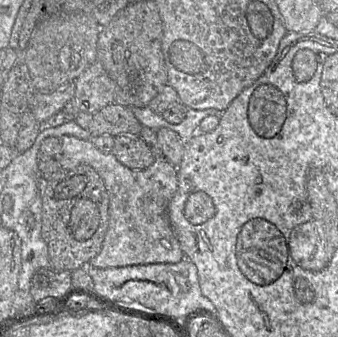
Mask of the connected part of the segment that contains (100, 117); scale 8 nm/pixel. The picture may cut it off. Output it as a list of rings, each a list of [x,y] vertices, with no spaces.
[[[111,104],[93,114],[87,130],[93,138],[101,135],[115,137],[121,134],[140,135],[142,127],[130,107]]]

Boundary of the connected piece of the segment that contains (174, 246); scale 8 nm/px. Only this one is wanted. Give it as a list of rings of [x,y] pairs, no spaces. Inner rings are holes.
[[[71,135],[60,137],[62,145],[61,167],[70,170],[80,164],[90,165],[102,178],[109,196],[109,223],[102,249],[90,260],[96,268],[117,268],[132,265],[177,263],[185,256],[170,224],[168,206],[178,188],[177,167],[162,156],[157,156],[152,165],[141,171],[133,171],[121,164],[111,153],[101,152],[93,140],[82,140]]]

